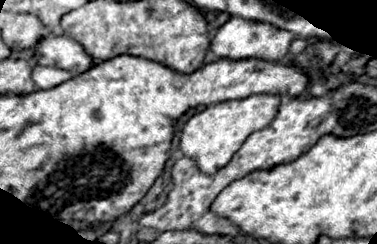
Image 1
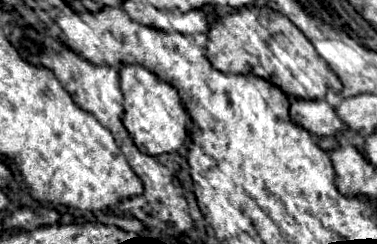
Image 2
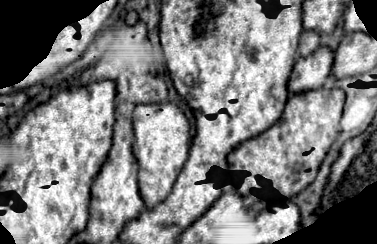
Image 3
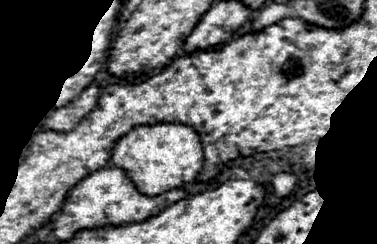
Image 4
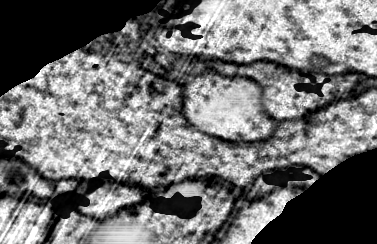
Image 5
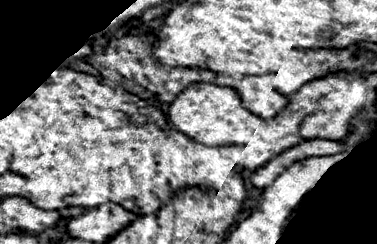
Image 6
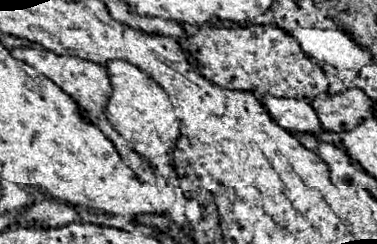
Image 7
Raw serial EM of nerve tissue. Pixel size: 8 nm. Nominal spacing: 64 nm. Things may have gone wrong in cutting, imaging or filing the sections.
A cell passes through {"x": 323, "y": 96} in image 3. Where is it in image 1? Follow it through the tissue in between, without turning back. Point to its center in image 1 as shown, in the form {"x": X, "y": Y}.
{"x": 164, "y": 30}

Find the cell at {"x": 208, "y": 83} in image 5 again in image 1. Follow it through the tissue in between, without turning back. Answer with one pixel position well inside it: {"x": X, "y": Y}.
{"x": 211, "y": 138}

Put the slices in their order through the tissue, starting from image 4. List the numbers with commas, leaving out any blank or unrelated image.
4, 5, 7, 6, 2, 3, 1

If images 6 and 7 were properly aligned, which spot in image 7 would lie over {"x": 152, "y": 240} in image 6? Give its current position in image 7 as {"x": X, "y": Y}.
{"x": 272, "y": 74}

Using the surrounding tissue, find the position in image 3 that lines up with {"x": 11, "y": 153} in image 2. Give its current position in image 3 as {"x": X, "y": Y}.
{"x": 12, "y": 172}

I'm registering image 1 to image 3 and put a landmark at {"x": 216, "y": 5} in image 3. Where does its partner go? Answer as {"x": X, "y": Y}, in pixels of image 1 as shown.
{"x": 77, "y": 173}

